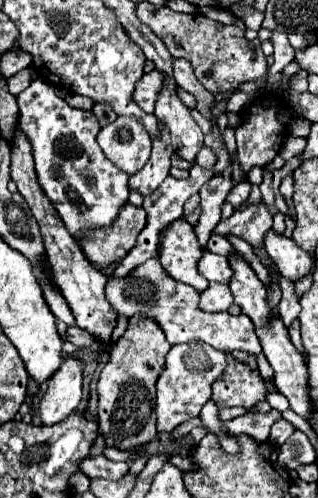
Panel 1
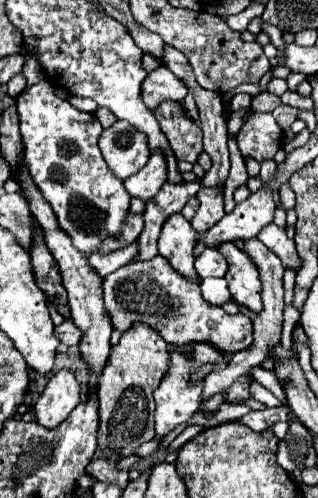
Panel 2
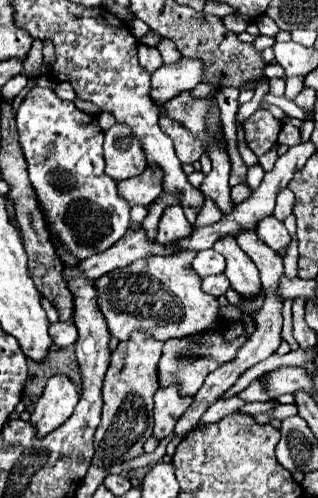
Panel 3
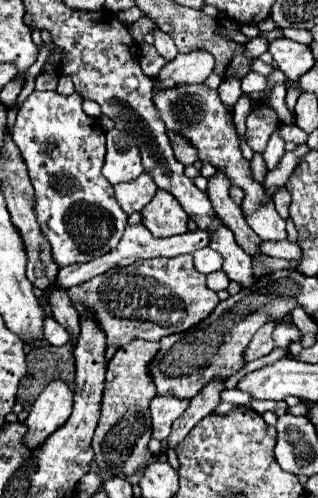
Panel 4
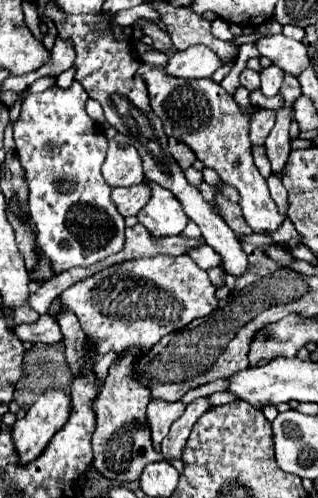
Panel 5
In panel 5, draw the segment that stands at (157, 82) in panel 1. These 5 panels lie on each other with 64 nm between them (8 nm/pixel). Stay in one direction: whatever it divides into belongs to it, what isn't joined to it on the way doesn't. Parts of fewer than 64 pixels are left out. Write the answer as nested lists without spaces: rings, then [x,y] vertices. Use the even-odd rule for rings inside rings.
[[[192,46],[176,52],[166,66],[166,72],[180,78],[210,78],[224,62],[204,46]]]

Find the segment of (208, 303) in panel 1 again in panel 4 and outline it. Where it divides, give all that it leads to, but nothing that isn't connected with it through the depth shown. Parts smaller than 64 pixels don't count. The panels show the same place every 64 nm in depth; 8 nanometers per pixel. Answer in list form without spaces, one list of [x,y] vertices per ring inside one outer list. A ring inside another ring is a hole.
[[[212,272],[208,274],[208,288],[218,292],[218,290],[224,290],[228,286],[228,276],[224,276],[224,272]]]

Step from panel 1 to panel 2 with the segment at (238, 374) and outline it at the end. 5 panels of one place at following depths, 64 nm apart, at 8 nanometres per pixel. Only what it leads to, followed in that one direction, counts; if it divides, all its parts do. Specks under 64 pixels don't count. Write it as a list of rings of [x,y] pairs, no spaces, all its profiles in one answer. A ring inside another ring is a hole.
[[[242,376],[228,388],[228,402],[240,402],[240,400],[246,400],[246,398],[250,398],[248,380],[246,380],[246,376]]]

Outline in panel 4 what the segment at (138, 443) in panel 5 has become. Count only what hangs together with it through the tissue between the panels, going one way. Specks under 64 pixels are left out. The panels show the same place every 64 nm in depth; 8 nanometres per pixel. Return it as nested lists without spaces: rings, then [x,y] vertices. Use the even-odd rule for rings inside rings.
[[[134,340],[122,346],[108,362],[106,386],[100,406],[100,422],[92,438],[92,448],[96,454],[94,462],[102,472],[110,476],[128,478],[136,474],[140,468],[148,466],[150,460],[166,460],[166,454],[154,456],[148,450],[148,442],[152,438],[148,404],[156,396],[156,386],[148,376],[148,362],[156,356],[158,350],[160,350],[158,342]]]

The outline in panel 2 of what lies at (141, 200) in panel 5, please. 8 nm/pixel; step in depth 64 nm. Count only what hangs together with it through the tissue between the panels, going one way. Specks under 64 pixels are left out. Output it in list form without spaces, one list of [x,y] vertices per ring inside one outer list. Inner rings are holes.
[[[154,152],[148,164],[134,176],[124,180],[124,188],[132,198],[150,200],[160,190],[160,184],[166,182],[166,162],[160,152]]]

